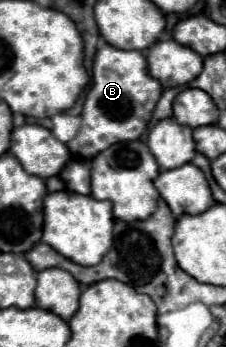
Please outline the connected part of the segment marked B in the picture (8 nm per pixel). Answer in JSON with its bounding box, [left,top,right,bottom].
[67,45,161,159]

